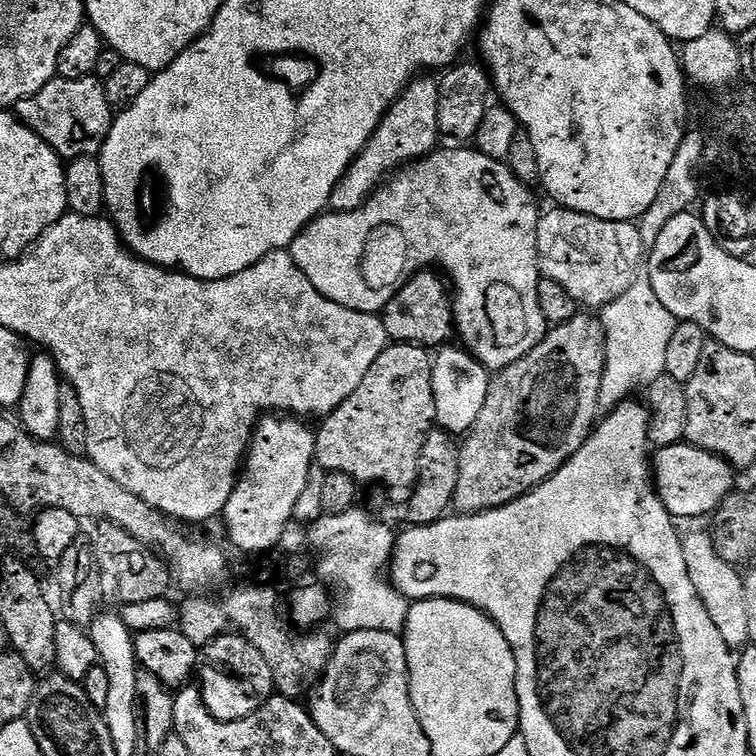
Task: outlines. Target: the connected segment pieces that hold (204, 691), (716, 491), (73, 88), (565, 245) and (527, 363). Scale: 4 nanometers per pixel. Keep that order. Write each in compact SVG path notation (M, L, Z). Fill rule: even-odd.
M221 634L203 645L202 660L208 665L198 672L200 700L214 718L234 722L254 714L274 695L272 671L266 666L266 658L254 650L254 646L245 636L239 634Z
M681 442L674 446L657 448L654 452L654 483L656 492L660 495L660 501L666 506L666 510L673 518L679 518L681 521L688 520L691 516L704 516L715 513L720 504L732 495L737 487L736 476L737 469L733 468L728 461L720 456L714 455L701 448L695 448L693 444Z
M94 75L73 80L55 78L42 87L36 96L17 102L14 112L65 162L87 156L99 157L114 119L114 109L106 102L103 83Z
M552 206L552 209L550 209L549 212L547 209L547 211L541 215L540 221L538 222L538 242L536 243L536 249L538 250L538 258L540 259L541 277L546 280L558 282L558 286L563 286L566 290L566 294L570 294L570 298L574 298L577 305L584 307L585 304L585 306L588 307L585 309L588 310L603 309L604 305L614 302L614 298L621 296L621 294L636 281L636 277L646 260L646 245L644 239L640 236L640 229L635 223L627 220L603 220L602 218L594 218L593 216L587 216L581 212L575 212L569 208L561 208L559 206Z
M577 314L570 322L549 327L542 342L518 362L499 369L491 377L486 394L486 406L478 413L478 422L463 437L460 444L458 490L454 501L465 513L489 512L514 502L562 467L593 435L598 423L600 387L604 373L604 327L592 314Z

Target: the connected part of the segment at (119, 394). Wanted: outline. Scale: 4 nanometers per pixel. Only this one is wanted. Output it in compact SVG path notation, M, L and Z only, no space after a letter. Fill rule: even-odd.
M66 214L54 226L47 228L32 246L36 250L32 264L24 264L24 268L16 272L16 276L20 276L20 280L16 280L16 284L20 284L20 288L16 288L20 296L12 296L12 300L8 300L12 308L24 308L24 312L12 312L12 316L8 316L8 324L16 324L17 336L28 342L33 340L40 344L36 346L55 356L61 377L78 394L86 422L87 459L98 465L107 476L114 478L118 486L130 490L130 494L138 494L142 502L154 506L176 522L189 520L192 524L200 524L215 516L217 519L223 513L261 417L265 414L287 414L292 418L327 416L342 406L342 402L346 402L354 390L358 390L362 378L366 378L366 370L378 362L378 354L382 354L390 343L386 326L379 315L338 306L338 302L314 290L310 278L298 270L288 250L266 254L266 258L242 270L242 274L234 274L225 280L199 280L184 272L159 268L156 264L132 255L122 243L111 219L71 214Z

